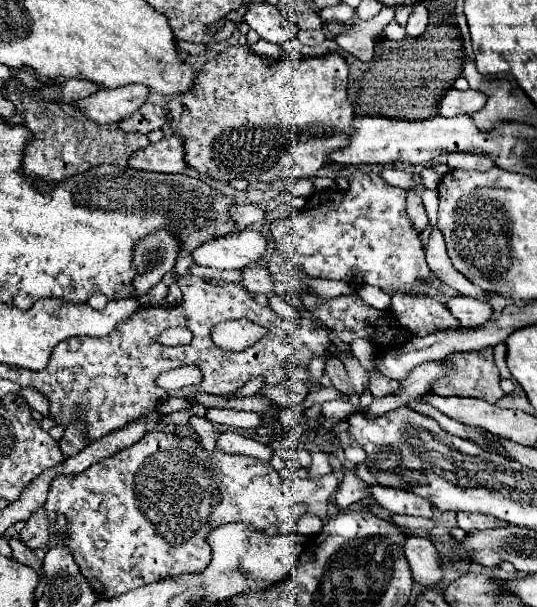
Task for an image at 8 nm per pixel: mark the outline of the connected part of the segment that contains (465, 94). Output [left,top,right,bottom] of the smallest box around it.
[440,89,486,117]

